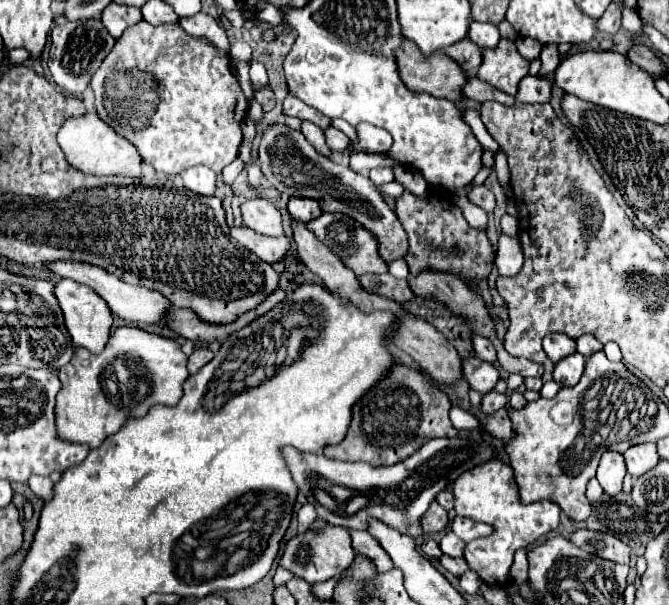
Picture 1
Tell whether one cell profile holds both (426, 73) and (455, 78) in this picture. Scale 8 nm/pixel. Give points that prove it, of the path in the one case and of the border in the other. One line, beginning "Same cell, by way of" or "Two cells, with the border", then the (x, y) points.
Same cell, by way of (442, 81)

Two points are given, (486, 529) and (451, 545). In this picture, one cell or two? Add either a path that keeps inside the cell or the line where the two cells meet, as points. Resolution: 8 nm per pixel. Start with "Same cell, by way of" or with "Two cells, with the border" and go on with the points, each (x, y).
Two cells, with the border (450, 528), (452, 529), (452, 532), (465, 543)

